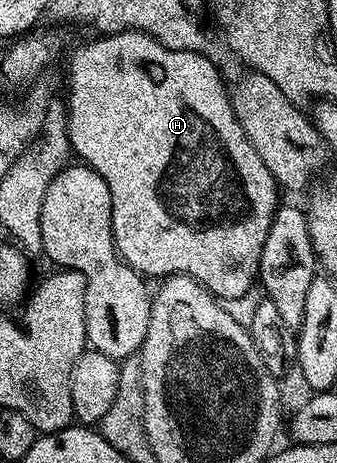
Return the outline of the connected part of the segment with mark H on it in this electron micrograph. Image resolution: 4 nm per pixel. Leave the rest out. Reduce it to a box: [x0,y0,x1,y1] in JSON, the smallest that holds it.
[65,30,281,300]

